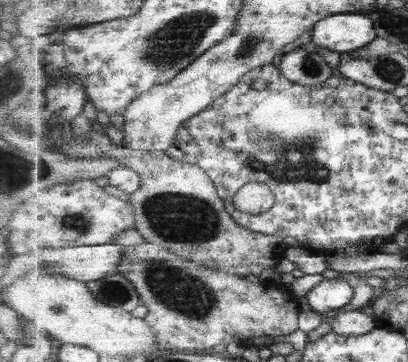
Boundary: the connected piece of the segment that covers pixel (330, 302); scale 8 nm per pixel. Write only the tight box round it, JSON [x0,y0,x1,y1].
[305,278,354,314]

